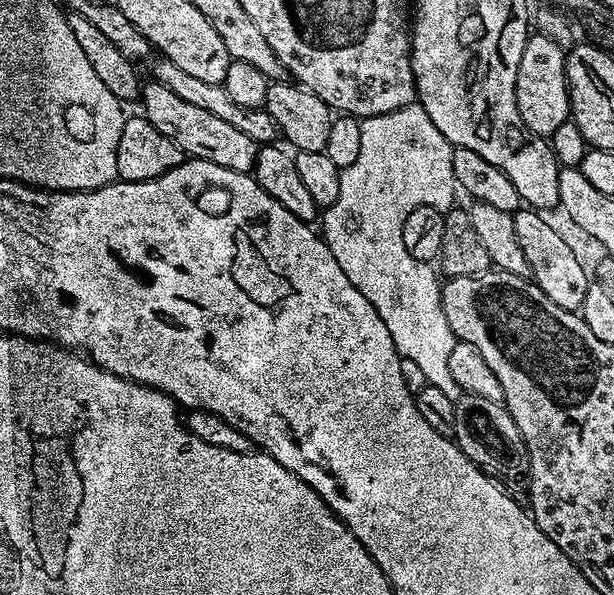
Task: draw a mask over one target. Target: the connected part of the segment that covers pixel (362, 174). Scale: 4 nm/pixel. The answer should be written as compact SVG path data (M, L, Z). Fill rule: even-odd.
M418 104L364 118L360 121L360 130L361 152L353 164L341 170L341 193L332 206L322 211L321 237L329 252L333 252L337 264L341 264L341 272L349 276L353 288L357 288L357 292L361 292L361 296L365 296L365 300L377 308L377 316L385 320L385 328L389 328L389 336L393 336L393 344L400 358L413 360L422 369L427 385L441 388L441 392L450 398L462 398L463 389L449 372L449 356L457 339L453 328L449 328L449 320L445 318L440 275L432 263L413 260L403 239L405 220L413 208L432 206L446 212L456 205L457 187L451 155L453 147L437 124L429 120L429 112Z

